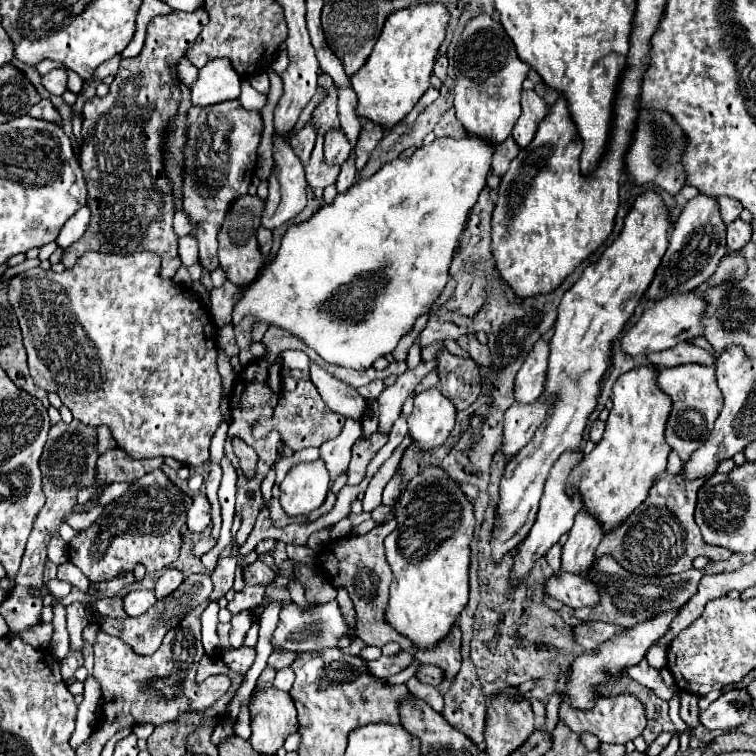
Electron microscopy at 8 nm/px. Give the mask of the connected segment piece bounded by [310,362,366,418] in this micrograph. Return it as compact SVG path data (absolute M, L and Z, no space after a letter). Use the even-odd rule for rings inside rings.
M310 362L310 380L318 388L322 400L328 404L330 410L342 416L352 416L352 418L364 416L366 400L356 392L356 388L334 378L314 362Z

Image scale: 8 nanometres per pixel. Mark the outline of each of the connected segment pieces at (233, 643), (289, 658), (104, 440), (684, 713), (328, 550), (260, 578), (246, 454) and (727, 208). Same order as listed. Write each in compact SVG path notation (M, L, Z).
M246 610L242 614L236 614L232 618L232 630L230 630L230 648L240 648L244 642L246 632L252 626L252 614Z
M274 650L274 654L272 654L270 660L268 660L268 666L276 668L276 670L286 668L286 666L290 666L290 664L296 660L296 656L298 656L298 652L286 652L286 650L278 652L278 650Z
M98 426L98 454L104 454L108 448L114 446L114 440L110 438L110 430L106 426Z
M682 692L680 696L680 717L690 727L699 725L699 696Z
M390 520L386 524L376 526L374 530L370 530L364 536L354 536L348 534L340 540L332 540L324 546L324 550L318 552L318 568L324 570L326 578L330 580L330 584L334 588L346 588L354 608L356 608L356 616L358 616L358 626L356 626L356 638L360 638L366 646L378 646L382 648L388 642L398 642L402 650L412 652L414 646L410 646L410 642L406 642L406 638L402 638L402 634L398 634L392 626L386 626L384 620L384 608L388 602L388 588L392 582L392 574L390 574L390 566L384 558L382 552L382 542L384 538L396 528L396 520Z
M256 560L254 564L250 564L246 570L244 570L244 582L246 582L246 586L266 586L270 580L274 580L274 576L276 576L276 572L270 568L270 566L266 566L264 562L260 562L260 560Z
M234 440L234 452L240 458L240 468L246 472L246 478L252 478L256 470L256 460L258 460L254 450L250 450L242 440Z
M720 196L718 198L718 204L720 204L720 214L722 214L722 220L726 220L728 224L732 224L740 212L742 212L742 204L730 196Z

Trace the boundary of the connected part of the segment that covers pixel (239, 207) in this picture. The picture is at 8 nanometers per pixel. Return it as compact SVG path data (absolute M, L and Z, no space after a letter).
M246 194L246 196L238 198L238 202L234 202L234 206L230 206L230 214L226 216L226 222L218 234L220 266L226 272L228 280L238 288L252 284L260 276L262 266L266 262L266 258L262 256L262 252L258 248L258 240L256 240L256 230L260 228L262 210L264 210L264 202L258 196Z

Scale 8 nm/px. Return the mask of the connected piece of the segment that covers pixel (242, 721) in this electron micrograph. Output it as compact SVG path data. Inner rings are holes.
M247 700L242 703L238 716L238 723L233 727L234 733L245 740L248 740L251 734L249 702L250 700Z

